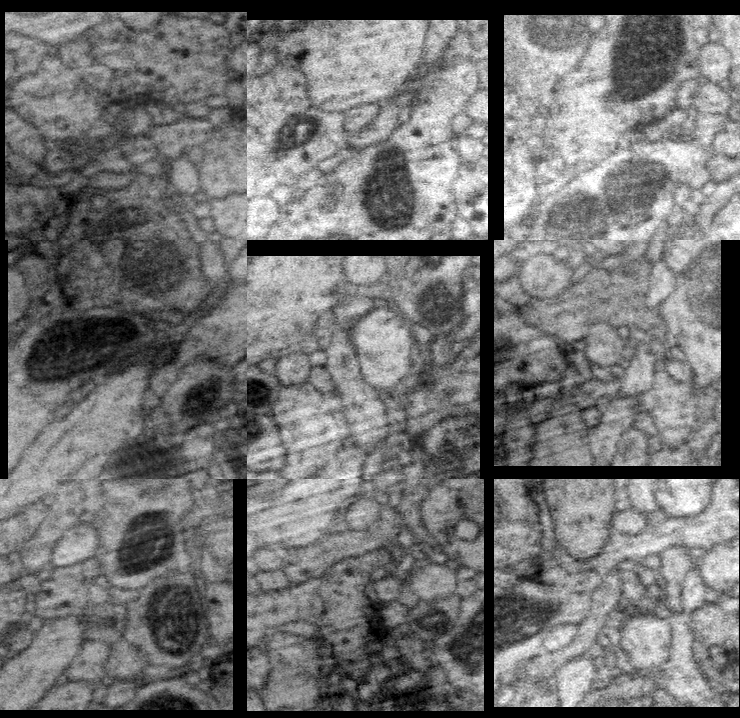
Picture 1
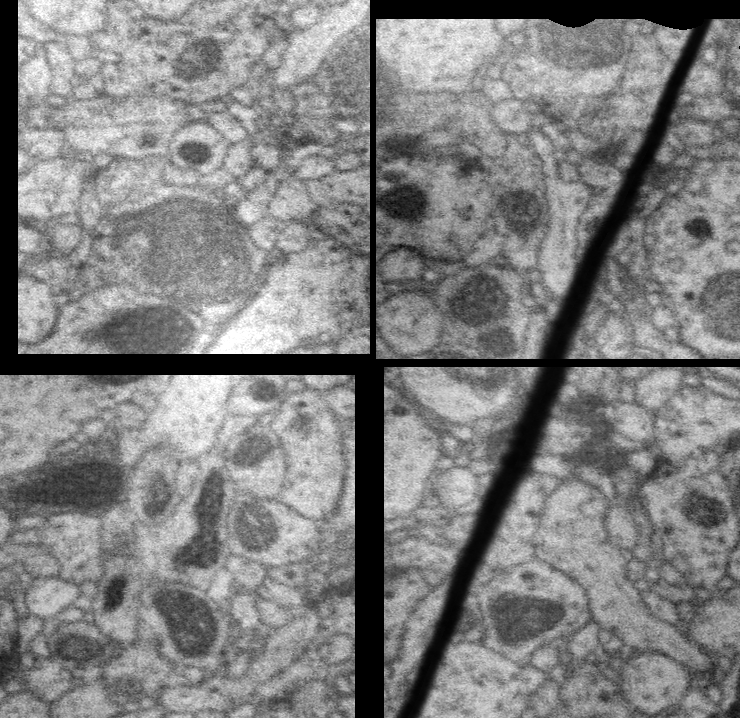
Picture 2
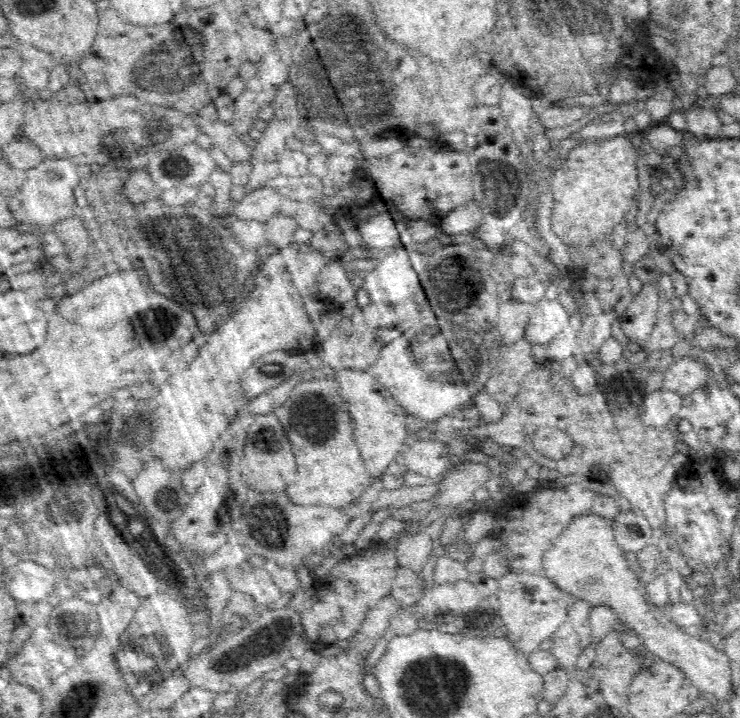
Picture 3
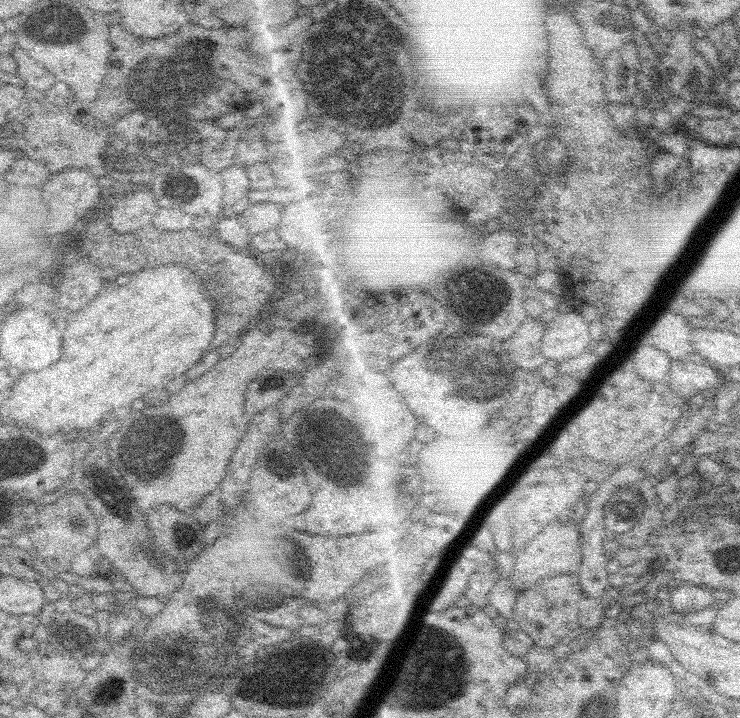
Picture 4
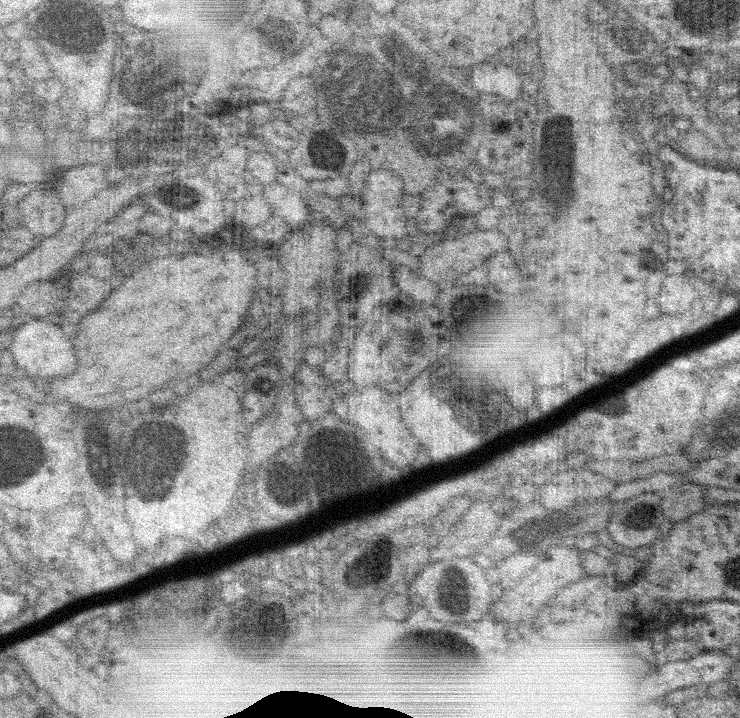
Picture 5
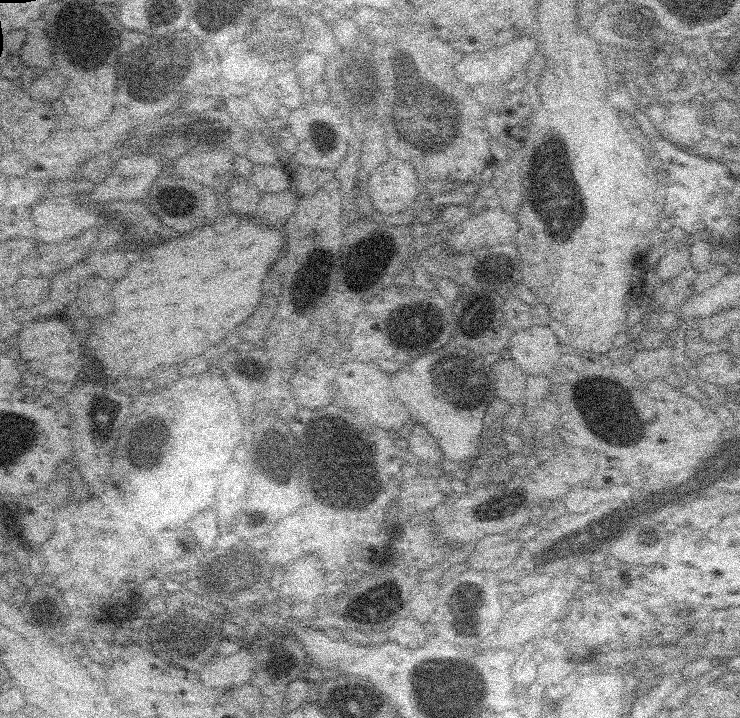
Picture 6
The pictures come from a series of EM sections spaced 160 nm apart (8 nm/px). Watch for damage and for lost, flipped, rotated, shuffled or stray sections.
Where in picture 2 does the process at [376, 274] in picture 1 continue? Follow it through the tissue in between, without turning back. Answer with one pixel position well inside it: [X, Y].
[404, 264]

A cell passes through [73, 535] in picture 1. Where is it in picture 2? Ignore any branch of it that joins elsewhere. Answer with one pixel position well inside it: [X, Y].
[47, 597]

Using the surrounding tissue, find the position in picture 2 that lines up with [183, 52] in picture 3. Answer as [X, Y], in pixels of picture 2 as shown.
[206, 49]

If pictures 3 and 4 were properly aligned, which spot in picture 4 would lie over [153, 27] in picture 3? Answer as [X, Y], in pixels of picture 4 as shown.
[159, 39]

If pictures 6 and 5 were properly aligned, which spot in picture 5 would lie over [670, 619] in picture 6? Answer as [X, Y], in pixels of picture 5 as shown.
[668, 613]

